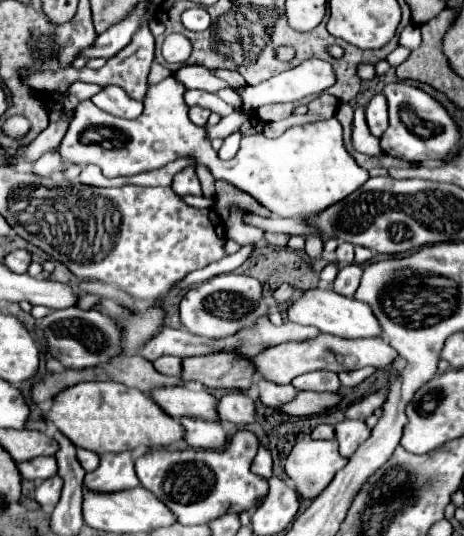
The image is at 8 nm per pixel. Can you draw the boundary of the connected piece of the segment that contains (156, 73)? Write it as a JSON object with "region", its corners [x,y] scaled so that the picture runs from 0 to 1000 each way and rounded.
{"region":[[[330,116],[325,134],[321,134],[321,157],[338,157],[338,153],[347,153],[351,146],[360,146],[364,138],[369,138],[369,131],[360,131],[360,127],[351,127],[347,119]]]}

